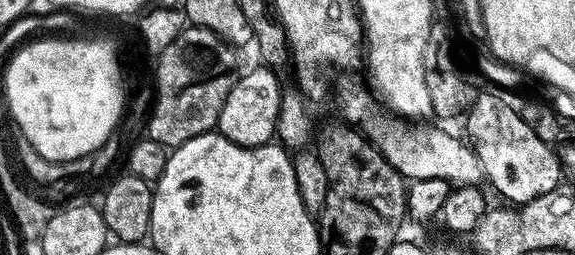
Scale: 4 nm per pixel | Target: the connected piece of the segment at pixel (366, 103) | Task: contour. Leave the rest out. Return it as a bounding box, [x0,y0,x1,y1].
[332,75,483,187]

